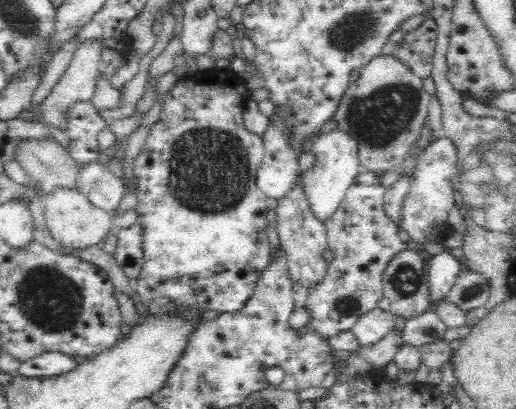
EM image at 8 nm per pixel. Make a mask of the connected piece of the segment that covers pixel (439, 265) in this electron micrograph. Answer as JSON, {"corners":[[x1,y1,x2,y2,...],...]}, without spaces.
{"corners":[[448,249,432,255,427,262,426,274,430,282,430,302,432,304,444,300,456,278,462,273,459,260]]}

